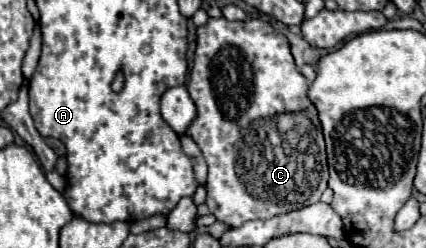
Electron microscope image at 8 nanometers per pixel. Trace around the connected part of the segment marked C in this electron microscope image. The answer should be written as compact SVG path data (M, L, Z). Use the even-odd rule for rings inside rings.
M209 18L205 26L197 28L197 50L187 90L195 100L199 112L193 124L189 126L187 134L197 142L209 164L207 206L217 220L237 228L249 220L273 218L277 214L285 214L319 202L329 180L321 124L315 106L307 98L309 84L293 62L287 38L275 32L269 22L257 18L249 22L229 22L225 18ZM281 114L295 114L301 120L305 120L307 140L297 140L295 148L291 140L271 142L267 134L271 128L277 126L273 126L269 120Z

